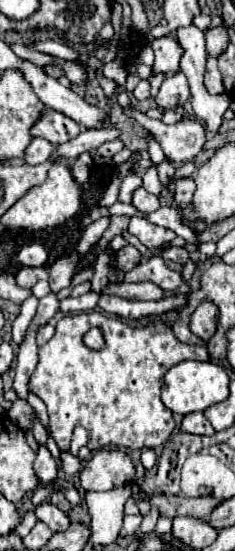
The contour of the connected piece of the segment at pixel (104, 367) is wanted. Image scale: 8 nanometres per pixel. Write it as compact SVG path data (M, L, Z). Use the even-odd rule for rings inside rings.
M97 311L81 313L81 315L65 315L55 325L55 335L49 343L39 347L39 361L33 371L29 388L46 404L49 416L49 426L53 431L55 443L62 451L68 451L71 442L71 431L75 425L83 425L89 433L89 449L99 451L105 445L117 445L127 449L155 449L161 447L175 429L175 421L171 411L161 401L161 383L163 375L169 367L195 359L195 361L209 361L205 347L193 347L181 343L173 331L163 325L159 319L149 321L147 325L135 325L129 321L121 321L119 317L103 315ZM93 327L101 327L105 333L105 349L93 351L83 345L83 335Z

